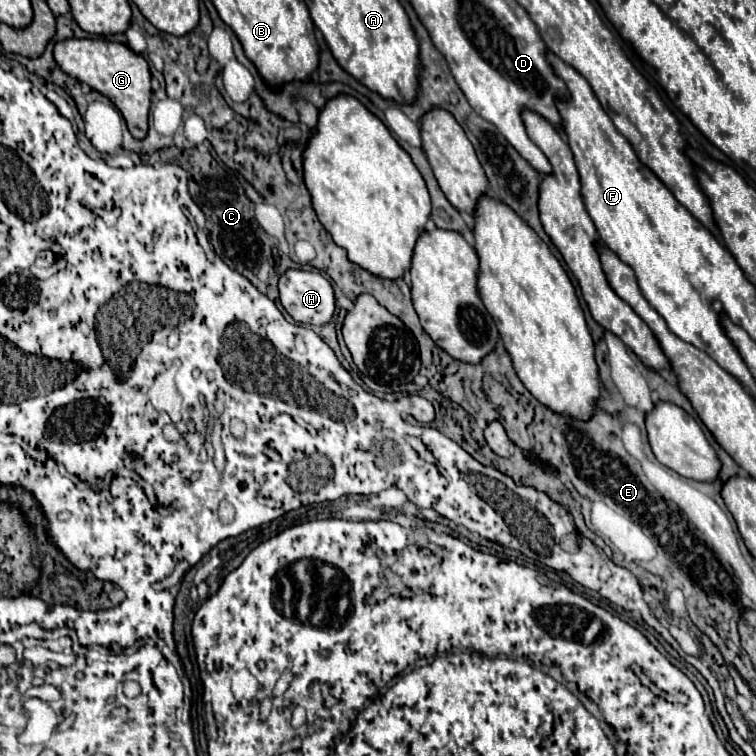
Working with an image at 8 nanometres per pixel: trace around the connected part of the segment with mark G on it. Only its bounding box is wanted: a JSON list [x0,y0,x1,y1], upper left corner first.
[53,38,151,138]

